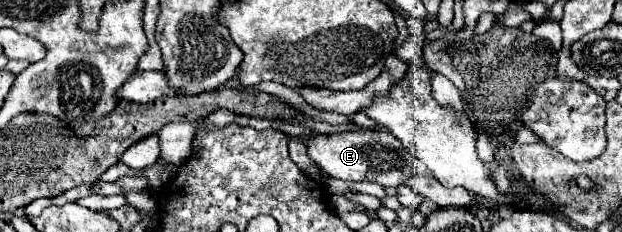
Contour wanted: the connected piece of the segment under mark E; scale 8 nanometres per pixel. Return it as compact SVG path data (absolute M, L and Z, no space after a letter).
M355 130L355 132L341 132L341 134L319 134L311 140L303 138L307 144L307 152L311 160L329 176L339 180L371 180L385 188L397 188L407 184L407 180L417 174L417 160L413 160L413 154L405 150L405 146L389 132L385 130Z

